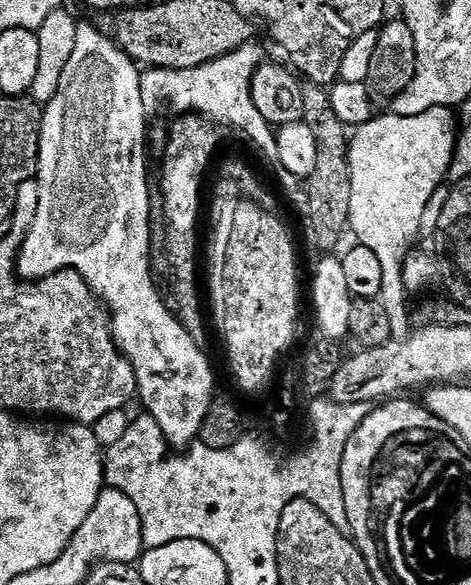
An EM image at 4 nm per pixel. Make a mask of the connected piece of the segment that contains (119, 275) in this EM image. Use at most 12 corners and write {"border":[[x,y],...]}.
{"border":[[83,22],[42,112],[22,281],[80,273],[145,414],[198,439],[203,344],[149,265],[139,64]]}

